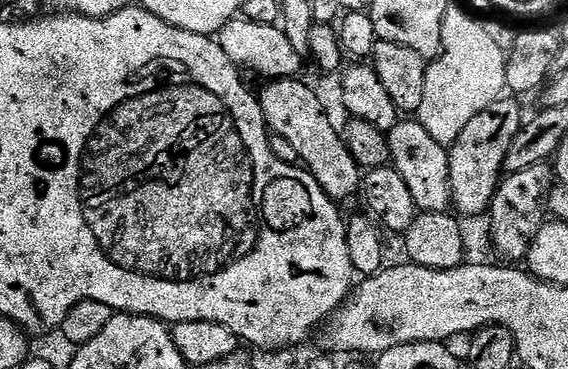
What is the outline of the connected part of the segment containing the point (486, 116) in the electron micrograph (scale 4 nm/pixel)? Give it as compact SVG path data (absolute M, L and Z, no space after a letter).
M510 95L503 96L494 101L460 135L454 144L449 146L450 154L450 199L453 208L463 218L478 217L489 210L493 203L494 193L499 187L499 182L504 177L504 159L508 155L508 147L512 147L512 139L522 129L524 116L522 109Z

